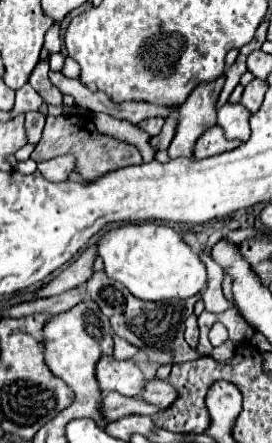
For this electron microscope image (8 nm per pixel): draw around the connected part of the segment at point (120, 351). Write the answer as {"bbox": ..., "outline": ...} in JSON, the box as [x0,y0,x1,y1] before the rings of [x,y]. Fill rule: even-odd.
{"bbox":[113,336,139,360],"outline":[[[113,336],[113,340],[115,340],[115,358],[117,360],[131,360],[139,352],[139,348],[131,346],[125,338]]]}

